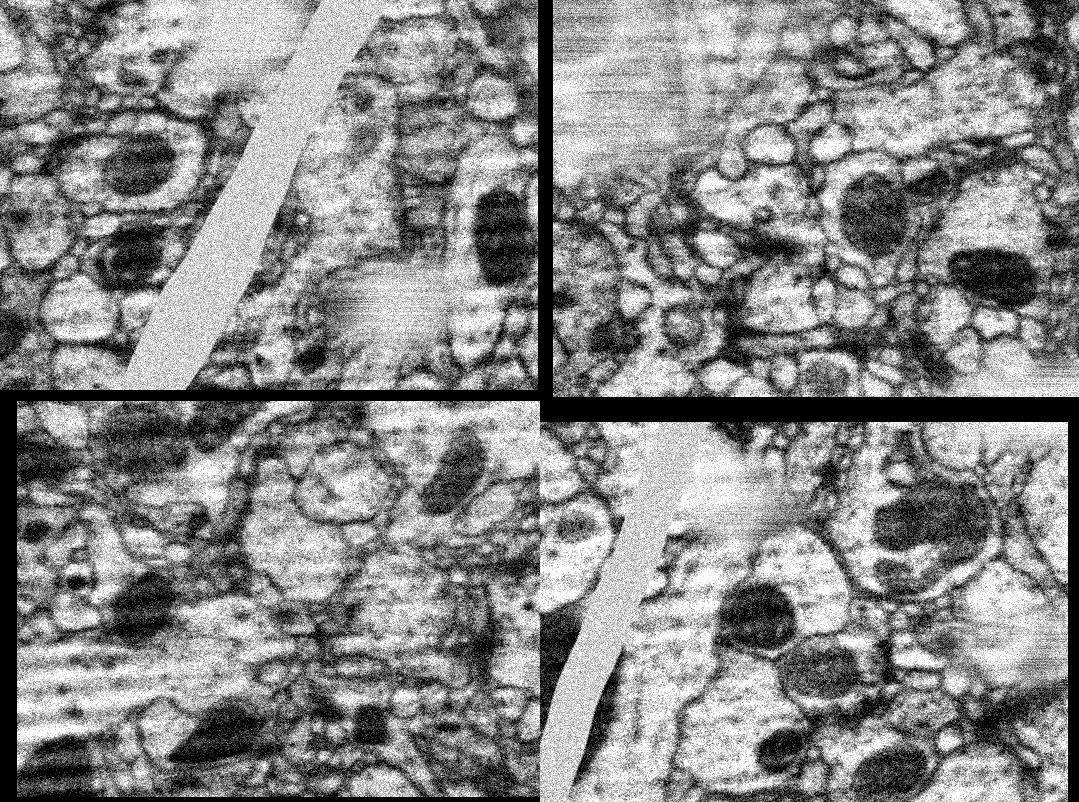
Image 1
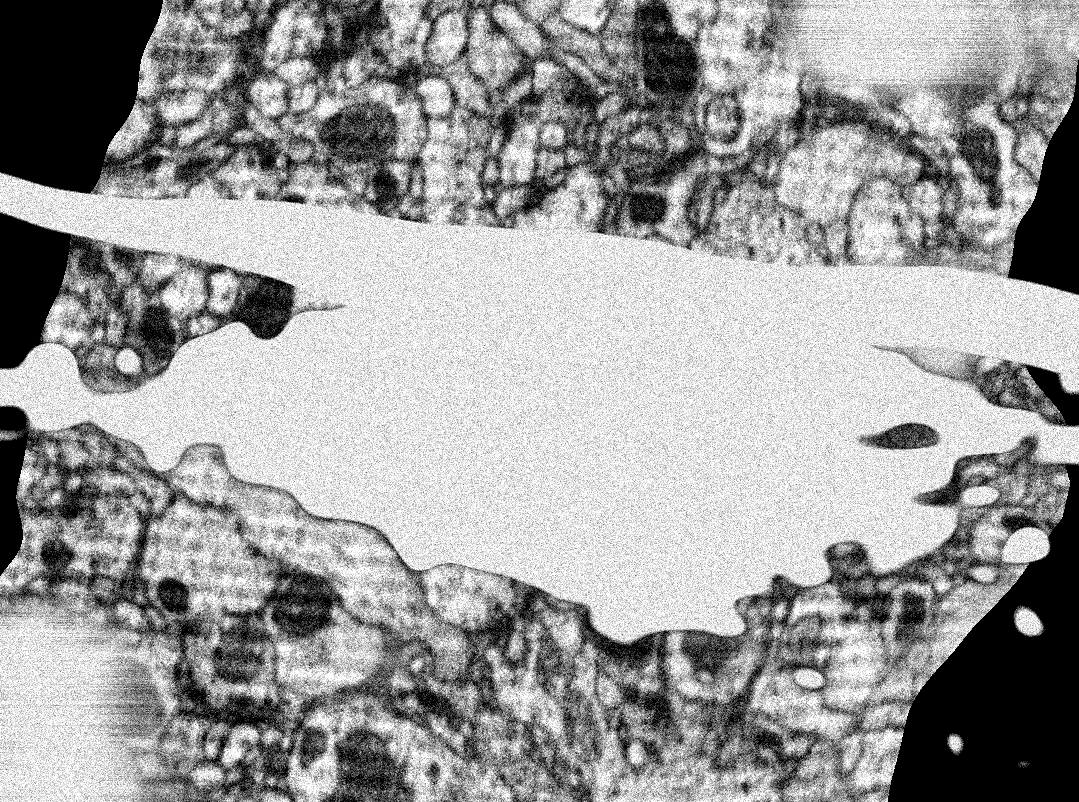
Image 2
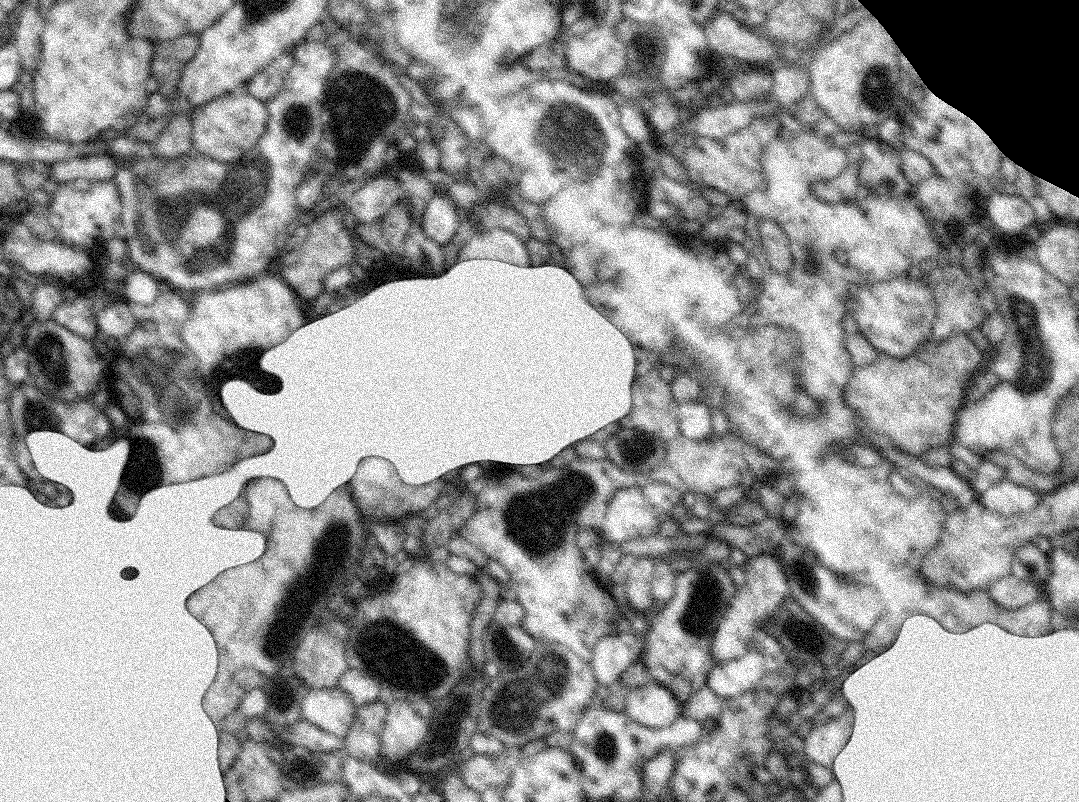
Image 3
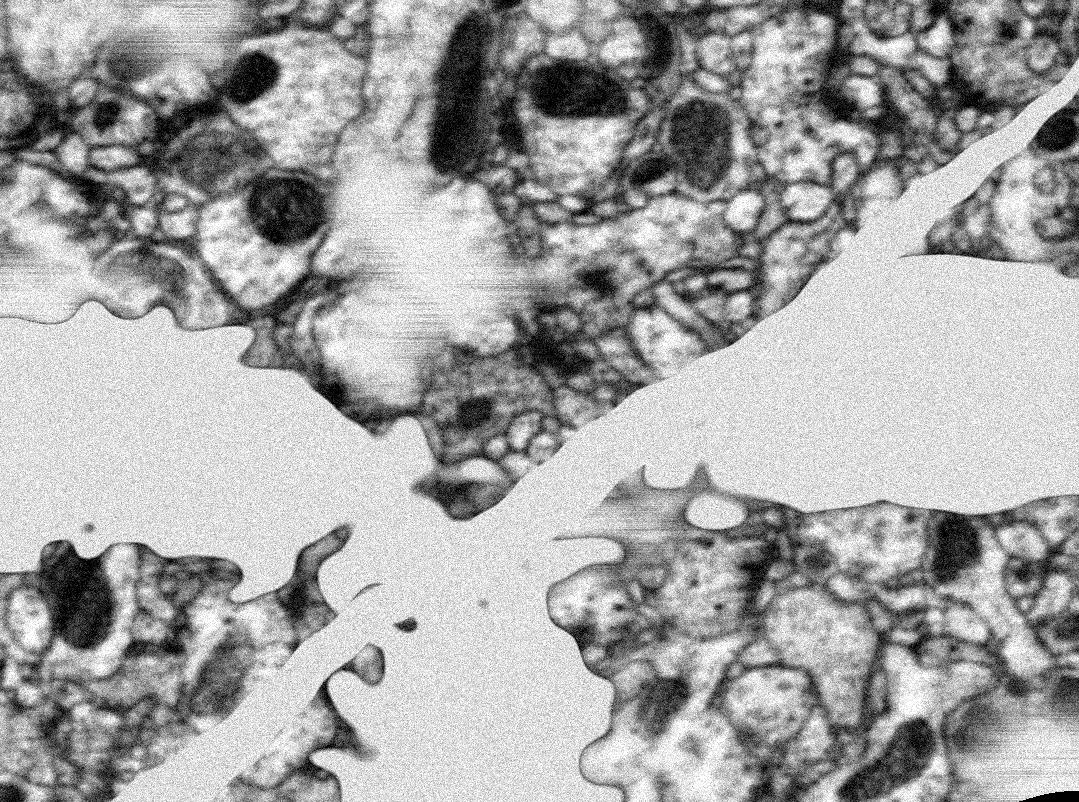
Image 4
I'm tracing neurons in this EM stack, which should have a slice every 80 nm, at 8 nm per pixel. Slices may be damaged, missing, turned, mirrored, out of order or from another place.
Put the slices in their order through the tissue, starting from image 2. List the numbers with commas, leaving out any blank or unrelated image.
2, 1, 4, 3

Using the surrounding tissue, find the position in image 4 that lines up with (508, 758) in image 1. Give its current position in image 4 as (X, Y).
(543, 398)

